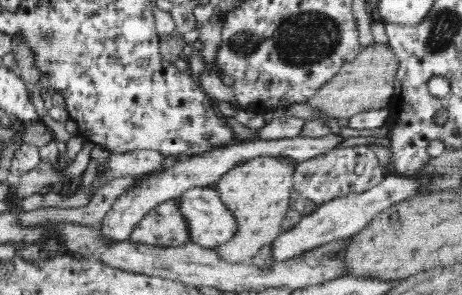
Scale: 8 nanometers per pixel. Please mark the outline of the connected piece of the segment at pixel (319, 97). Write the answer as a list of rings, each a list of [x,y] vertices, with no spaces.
[[[375,43],[362,47],[359,54],[345,63],[329,82],[325,82],[307,105],[327,116],[350,119],[355,114],[368,110],[386,108],[395,94],[394,80],[399,70],[399,59],[390,45]]]

